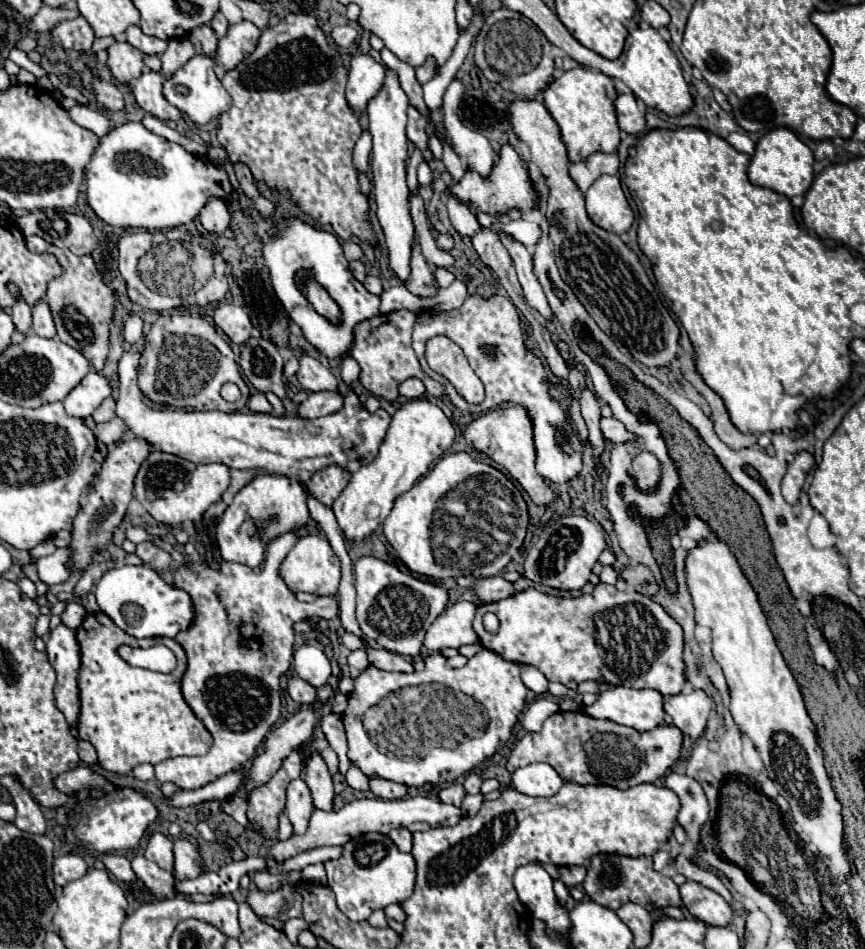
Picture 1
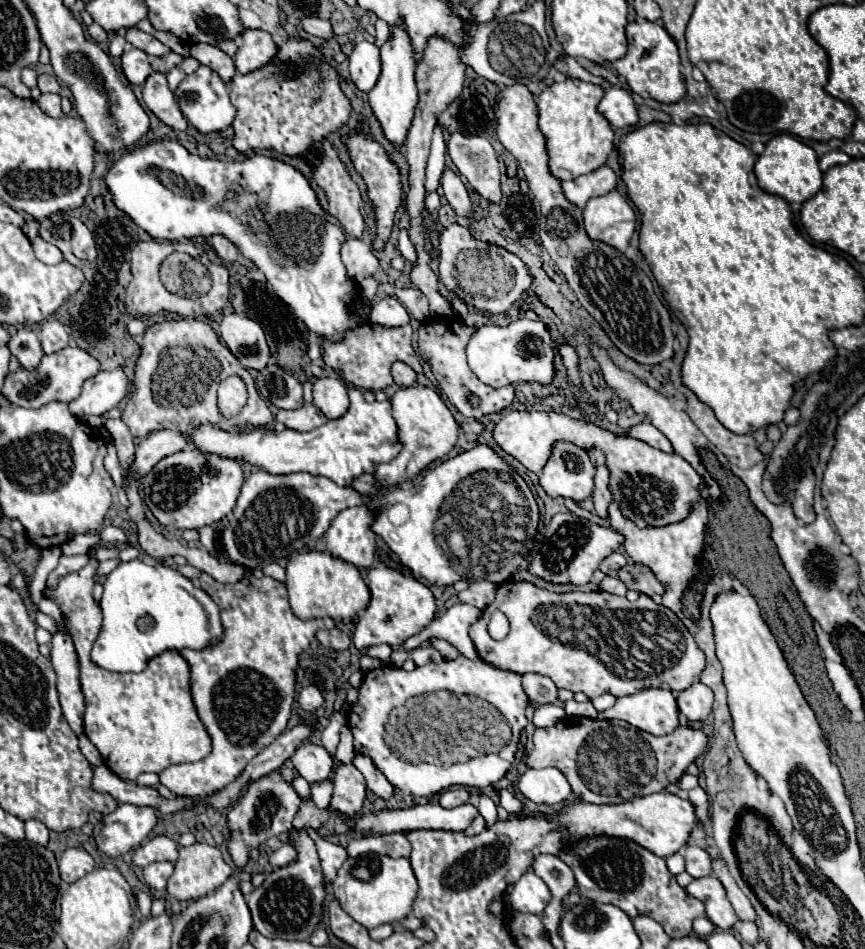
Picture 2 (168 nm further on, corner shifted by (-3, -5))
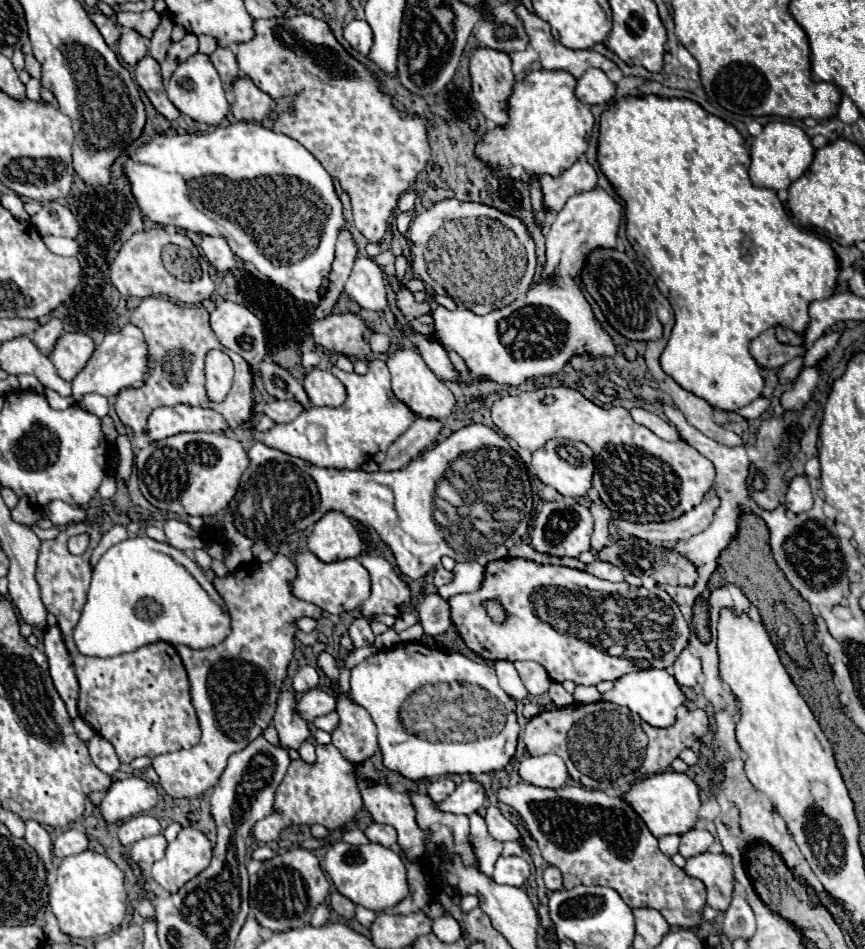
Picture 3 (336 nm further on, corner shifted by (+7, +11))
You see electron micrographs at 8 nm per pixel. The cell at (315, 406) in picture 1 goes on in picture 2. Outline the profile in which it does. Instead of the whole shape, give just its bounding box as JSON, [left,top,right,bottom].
[275,404,327,432]

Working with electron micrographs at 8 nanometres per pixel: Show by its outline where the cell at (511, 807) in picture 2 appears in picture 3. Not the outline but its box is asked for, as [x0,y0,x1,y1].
[497,782,705,930]

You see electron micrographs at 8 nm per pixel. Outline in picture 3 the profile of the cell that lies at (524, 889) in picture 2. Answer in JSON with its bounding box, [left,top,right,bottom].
[493,856,529,888]

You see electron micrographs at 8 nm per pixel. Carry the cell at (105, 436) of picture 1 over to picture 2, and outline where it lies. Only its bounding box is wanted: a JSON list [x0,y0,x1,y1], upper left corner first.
[121,320,273,438]

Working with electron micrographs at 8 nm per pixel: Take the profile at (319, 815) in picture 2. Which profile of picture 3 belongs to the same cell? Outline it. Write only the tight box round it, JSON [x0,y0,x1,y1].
[251,744,363,844]

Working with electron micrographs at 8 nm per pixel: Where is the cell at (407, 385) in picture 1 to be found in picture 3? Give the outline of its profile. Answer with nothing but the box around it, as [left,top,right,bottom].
[369,332,391,354]

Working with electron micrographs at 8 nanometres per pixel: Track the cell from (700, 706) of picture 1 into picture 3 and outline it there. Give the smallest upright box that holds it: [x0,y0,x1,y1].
[673,648,701,686]

